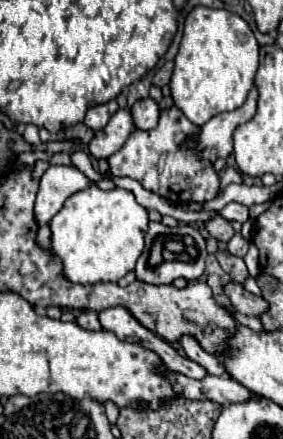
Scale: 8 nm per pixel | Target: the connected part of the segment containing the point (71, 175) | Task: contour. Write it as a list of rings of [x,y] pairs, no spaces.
[[[49,166],[41,176],[37,200],[35,200],[35,220],[37,224],[49,224],[51,218],[61,210],[65,200],[89,188],[93,182],[75,166]]]

